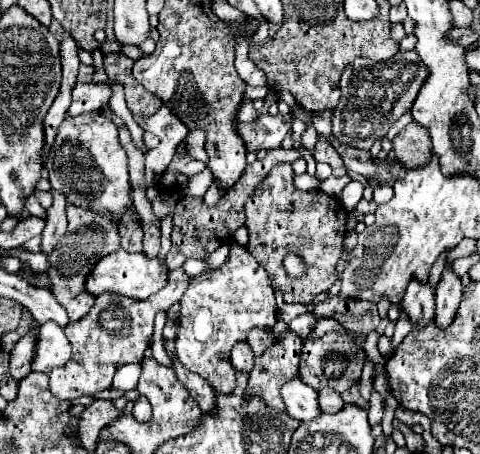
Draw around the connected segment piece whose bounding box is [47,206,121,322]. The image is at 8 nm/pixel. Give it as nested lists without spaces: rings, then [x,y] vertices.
[[[69,206],[67,220],[69,220],[67,234],[63,236],[63,240],[59,240],[59,244],[55,246],[55,252],[47,256],[47,262],[51,266],[47,270],[47,278],[51,284],[53,296],[59,300],[59,304],[63,304],[63,308],[75,322],[83,318],[95,304],[95,296],[91,296],[83,288],[83,280],[87,280],[87,272],[91,272],[91,266],[95,266],[95,260],[101,260],[103,256],[121,248],[121,236],[119,236],[119,226],[111,224],[107,216],[99,216],[97,212],[87,212],[87,210]]]

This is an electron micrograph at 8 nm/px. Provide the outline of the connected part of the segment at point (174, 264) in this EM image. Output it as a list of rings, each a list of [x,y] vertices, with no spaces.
[[[171,246],[169,254],[167,254],[167,266],[169,266],[169,270],[175,270],[175,268],[183,266],[183,262],[185,262],[185,256],[179,252],[179,248]]]

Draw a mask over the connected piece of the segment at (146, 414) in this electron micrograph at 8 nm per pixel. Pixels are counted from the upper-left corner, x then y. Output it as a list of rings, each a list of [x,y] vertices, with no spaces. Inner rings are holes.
[[[141,396],[139,400],[135,400],[135,408],[133,408],[133,416],[137,422],[147,422],[151,420],[151,404],[145,396]]]

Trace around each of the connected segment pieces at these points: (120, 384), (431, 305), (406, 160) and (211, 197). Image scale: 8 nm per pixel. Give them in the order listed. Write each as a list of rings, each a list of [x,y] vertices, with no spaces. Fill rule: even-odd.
[[[141,363],[122,366],[114,375],[111,389],[128,391],[136,388],[142,372]]]
[[[411,280],[403,296],[403,308],[413,322],[421,326],[431,322],[435,318],[435,290],[431,284],[419,284],[419,280]]]
[[[415,120],[407,124],[407,128],[393,138],[393,152],[405,168],[427,164],[431,158],[431,138],[427,136],[427,128],[421,128]]]
[[[214,181],[203,196],[203,201],[208,206],[215,206],[222,196],[222,191],[220,190],[218,183]]]

